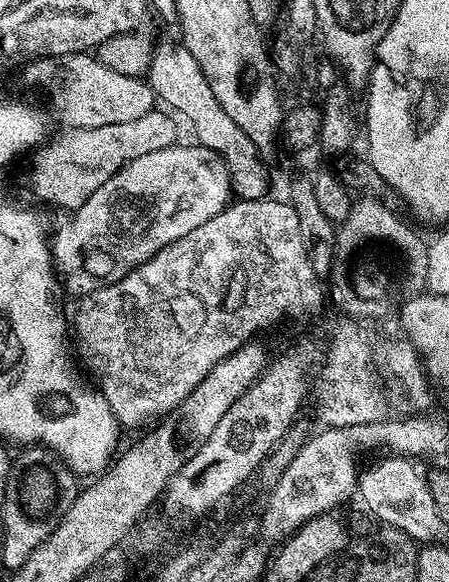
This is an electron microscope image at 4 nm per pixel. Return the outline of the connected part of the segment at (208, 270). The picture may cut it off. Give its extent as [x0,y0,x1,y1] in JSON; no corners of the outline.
[73,200,325,426]

